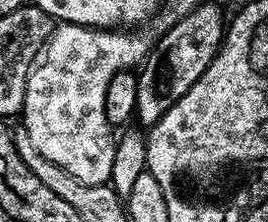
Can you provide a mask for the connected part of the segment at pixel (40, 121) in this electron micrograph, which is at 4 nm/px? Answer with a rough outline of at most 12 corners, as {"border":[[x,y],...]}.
{"border":[[54,29],[23,111],[41,155],[83,184],[119,159],[105,115],[114,69],[144,40]]}

